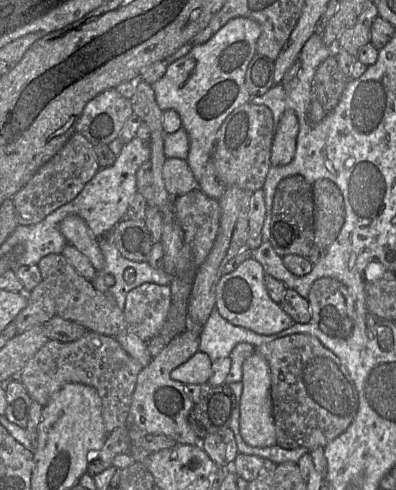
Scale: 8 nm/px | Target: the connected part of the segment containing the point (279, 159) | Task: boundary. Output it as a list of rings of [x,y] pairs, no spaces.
[[[292,110],[283,113],[275,128],[271,146],[271,166],[283,166],[293,160],[299,124]]]

